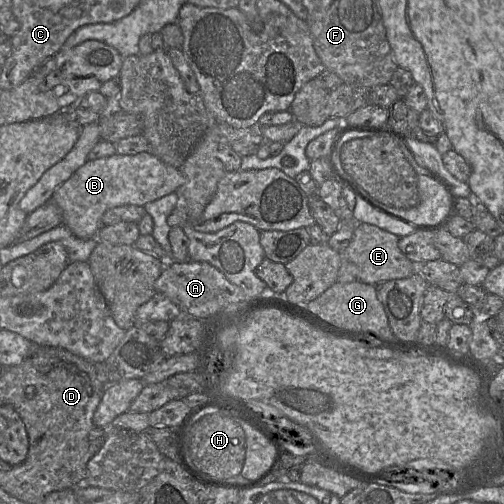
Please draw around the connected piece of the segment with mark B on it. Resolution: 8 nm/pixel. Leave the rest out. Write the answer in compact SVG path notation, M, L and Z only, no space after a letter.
M151 152L135 155L114 154L88 160L73 175L56 188L50 201L62 211L63 222L80 239L96 238L103 226L104 213L124 205L144 207L147 203L176 192L184 183L182 169L163 163Z

